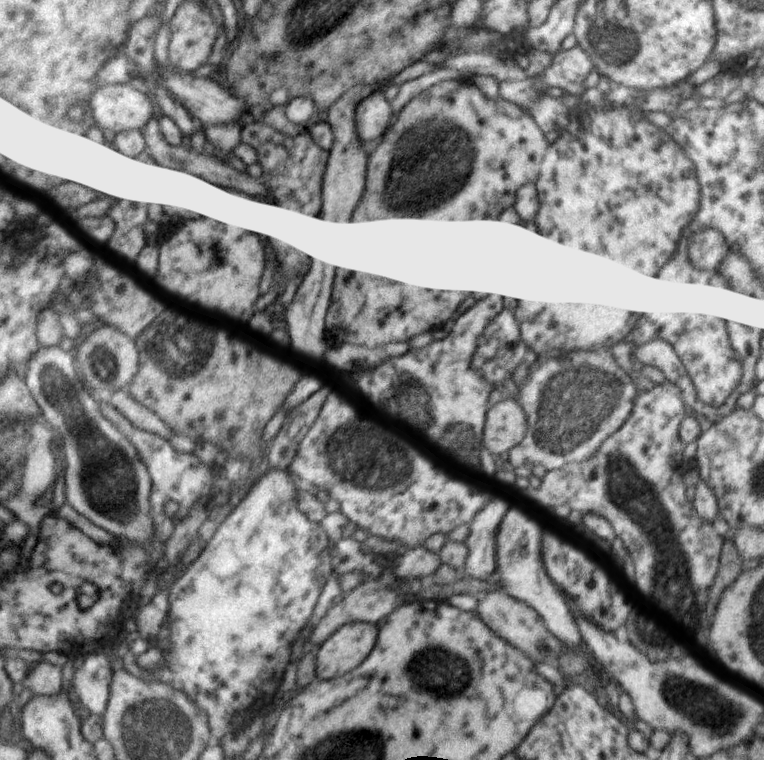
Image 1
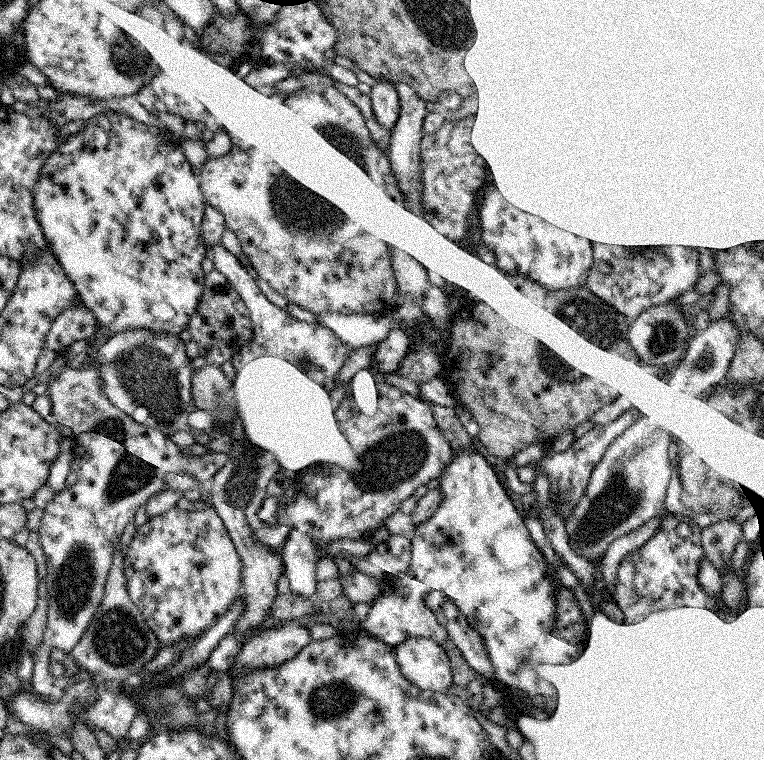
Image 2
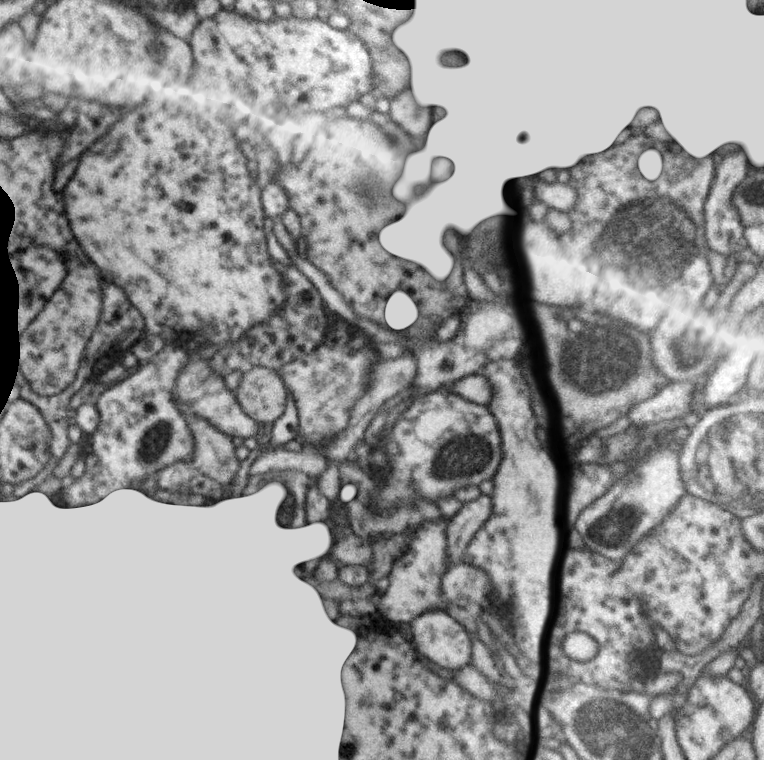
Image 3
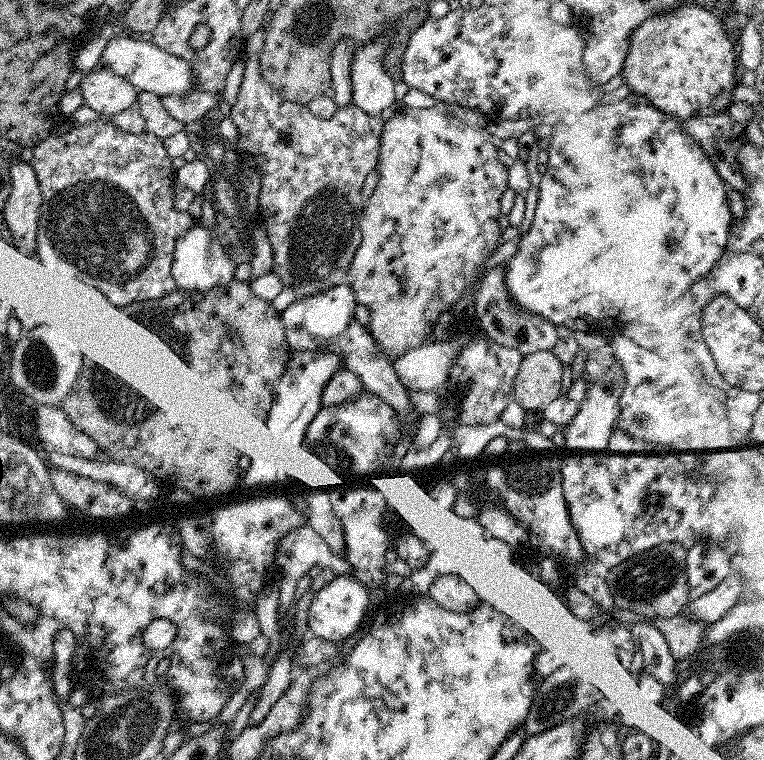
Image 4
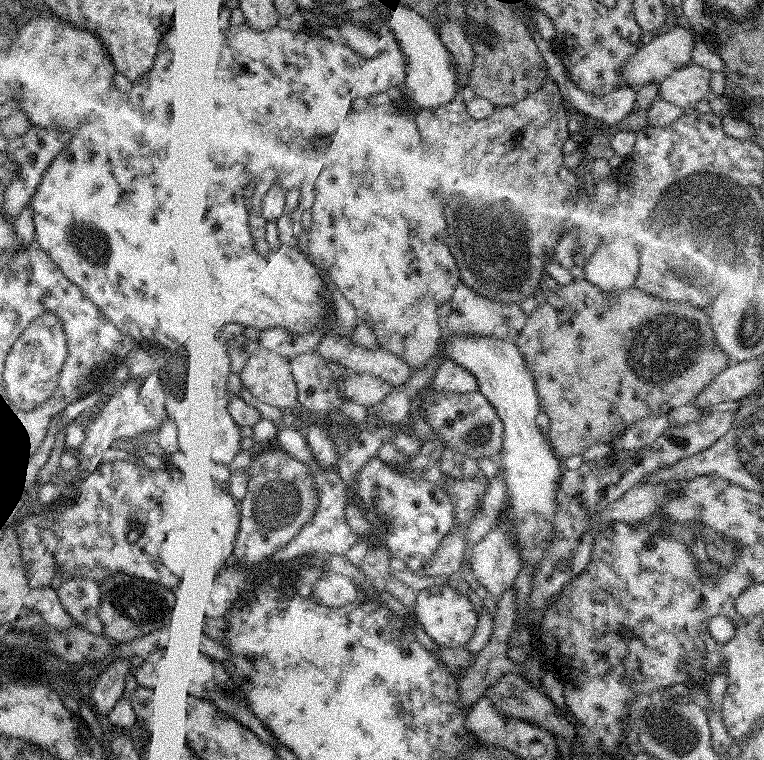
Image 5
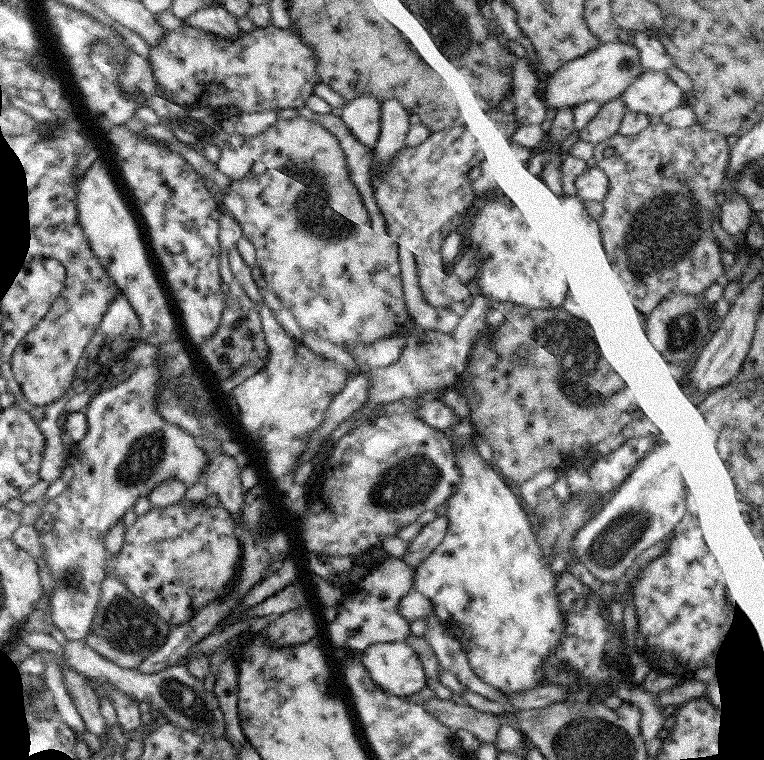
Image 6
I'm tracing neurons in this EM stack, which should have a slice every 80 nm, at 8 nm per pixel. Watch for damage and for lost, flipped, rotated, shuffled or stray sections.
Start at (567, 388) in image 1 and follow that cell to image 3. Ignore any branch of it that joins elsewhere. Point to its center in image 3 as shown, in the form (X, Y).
(200, 392)

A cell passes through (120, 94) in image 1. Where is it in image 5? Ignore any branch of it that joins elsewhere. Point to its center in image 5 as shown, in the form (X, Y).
(688, 86)

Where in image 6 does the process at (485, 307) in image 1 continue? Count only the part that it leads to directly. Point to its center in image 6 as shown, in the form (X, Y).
(283, 404)

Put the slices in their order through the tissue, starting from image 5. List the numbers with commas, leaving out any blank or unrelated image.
5, 4, 3, 6, 2, 1

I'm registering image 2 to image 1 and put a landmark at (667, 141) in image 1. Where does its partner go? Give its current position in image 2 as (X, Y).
(74, 148)

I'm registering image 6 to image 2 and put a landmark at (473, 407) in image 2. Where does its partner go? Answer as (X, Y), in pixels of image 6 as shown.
(484, 430)

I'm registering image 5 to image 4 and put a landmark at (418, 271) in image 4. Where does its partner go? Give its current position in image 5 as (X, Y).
(391, 276)

